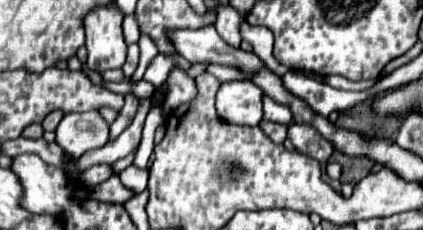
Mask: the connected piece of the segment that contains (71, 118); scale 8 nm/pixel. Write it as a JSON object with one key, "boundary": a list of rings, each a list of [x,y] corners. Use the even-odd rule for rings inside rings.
{"boundary":[[[99,111],[67,113],[57,125],[57,143],[73,157],[81,157],[89,149],[97,149],[109,141],[109,123]]]}

